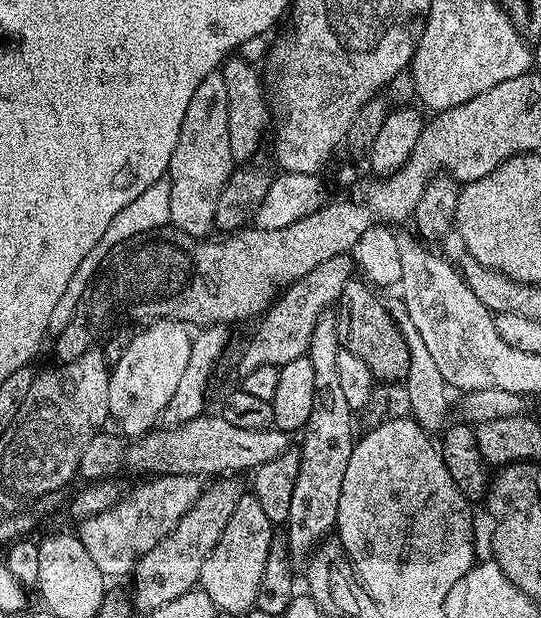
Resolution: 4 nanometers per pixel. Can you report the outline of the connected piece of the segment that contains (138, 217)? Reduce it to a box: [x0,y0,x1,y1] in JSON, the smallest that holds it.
[48,177,171,336]

